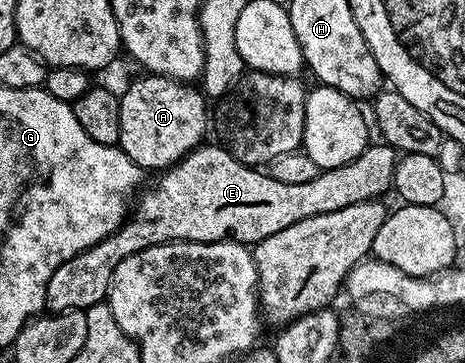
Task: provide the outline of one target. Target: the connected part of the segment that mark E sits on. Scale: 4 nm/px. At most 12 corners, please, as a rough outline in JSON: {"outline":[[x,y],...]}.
{"outline":[[370,144],[307,184],[198,146],[115,233],[55,268],[45,310],[106,301],[119,260],[164,242],[256,244],[393,189]]}

